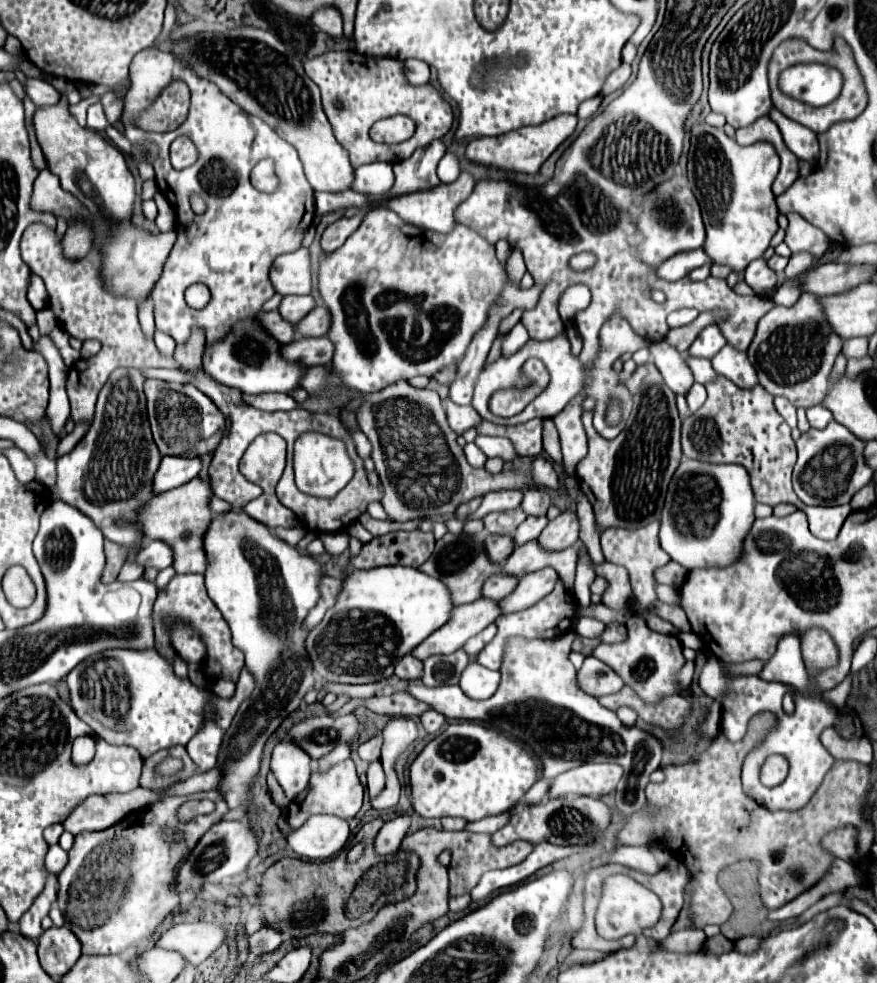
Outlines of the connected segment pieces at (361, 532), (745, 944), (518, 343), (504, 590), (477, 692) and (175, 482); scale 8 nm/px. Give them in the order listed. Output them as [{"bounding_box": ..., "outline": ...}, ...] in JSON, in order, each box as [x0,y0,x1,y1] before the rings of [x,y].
[{"bounding_box":[347,521,373,543],"outline":[[[357,521],[357,523],[353,523],[351,527],[347,527],[347,531],[353,535],[353,537],[357,537],[361,543],[365,543],[365,541],[371,541],[373,539],[373,535]]]},{"bounding_box":[735,935,763,953],"outline":[[[749,935],[749,937],[741,937],[735,941],[735,951],[739,953],[753,953],[755,947],[759,947],[763,941],[761,935]]]},{"bounding_box":[501,323,529,357],"outline":[[[517,323],[505,337],[503,337],[503,343],[501,343],[501,357],[511,357],[513,353],[517,353],[525,341],[529,339],[527,335],[527,329],[523,327],[523,323]]]},{"bounding_box":[481,573,517,601],"outline":[[[495,573],[483,583],[481,597],[501,601],[503,597],[507,597],[507,593],[511,593],[511,589],[515,589],[515,585],[517,585],[515,577],[505,577],[503,573]]]},{"bounding_box":[459,663,499,699],"outline":[[[469,663],[461,675],[459,687],[471,699],[489,699],[499,685],[499,673],[485,669],[479,663]]]},{"bounding_box":[153,457,201,495],"outline":[[[163,457],[161,465],[153,479],[153,493],[159,495],[163,491],[175,489],[183,483],[189,483],[201,471],[201,459],[185,459],[185,457]]]}]

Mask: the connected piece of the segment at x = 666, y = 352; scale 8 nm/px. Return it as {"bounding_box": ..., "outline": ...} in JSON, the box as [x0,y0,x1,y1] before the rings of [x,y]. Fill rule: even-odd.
{"bounding_box":[649,341,693,395],"outline":[[[659,341],[659,343],[651,343],[649,345],[653,363],[657,365],[657,369],[661,371],[665,383],[679,395],[687,395],[691,385],[693,385],[693,373],[689,369],[689,365],[685,363],[683,355],[671,347],[667,341]]]}

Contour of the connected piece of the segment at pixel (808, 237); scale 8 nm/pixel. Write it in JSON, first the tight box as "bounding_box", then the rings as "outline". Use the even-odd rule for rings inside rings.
{"bounding_box":[785,213,829,257],"outline":[[[789,213],[787,215],[789,219],[789,227],[787,227],[787,235],[785,235],[785,243],[787,247],[793,251],[793,253],[801,253],[801,251],[807,251],[811,253],[813,257],[819,257],[827,251],[829,247],[829,237],[809,225],[803,217],[799,217],[797,213]]]}

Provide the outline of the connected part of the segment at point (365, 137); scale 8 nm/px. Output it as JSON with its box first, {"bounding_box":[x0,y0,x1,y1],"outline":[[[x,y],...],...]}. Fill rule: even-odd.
{"bounding_box":[305,51,453,167],"outline":[[[329,51],[305,63],[305,73],[321,89],[323,111],[333,127],[335,139],[349,153],[351,165],[359,167],[373,161],[399,163],[417,147],[429,145],[433,139],[441,139],[451,129],[453,109],[439,95],[433,85],[411,85],[403,77],[403,67],[397,59],[367,58],[357,51]],[[391,113],[405,113],[417,123],[417,131],[409,141],[397,145],[375,143],[369,137],[373,121],[385,119]]]}

